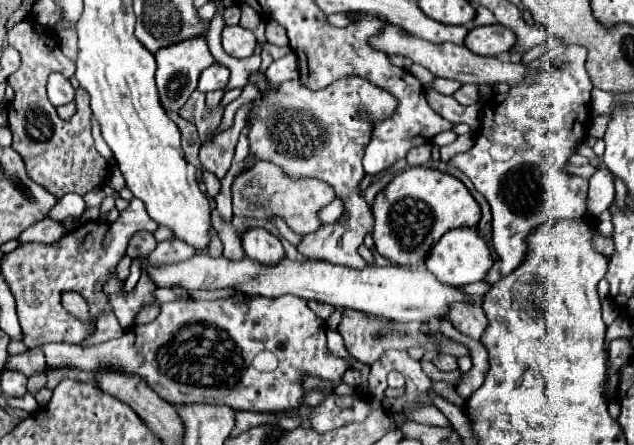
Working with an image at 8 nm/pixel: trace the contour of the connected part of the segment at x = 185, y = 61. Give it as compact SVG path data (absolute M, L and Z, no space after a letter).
M203 35L179 41L179 43L169 45L169 47L163 47L155 53L155 59L157 59L155 81L157 81L161 105L165 109L171 109L171 111L179 111L185 105L189 95L197 89L197 79L199 79L201 71L207 69L215 61L209 47L207 47L207 39Z

